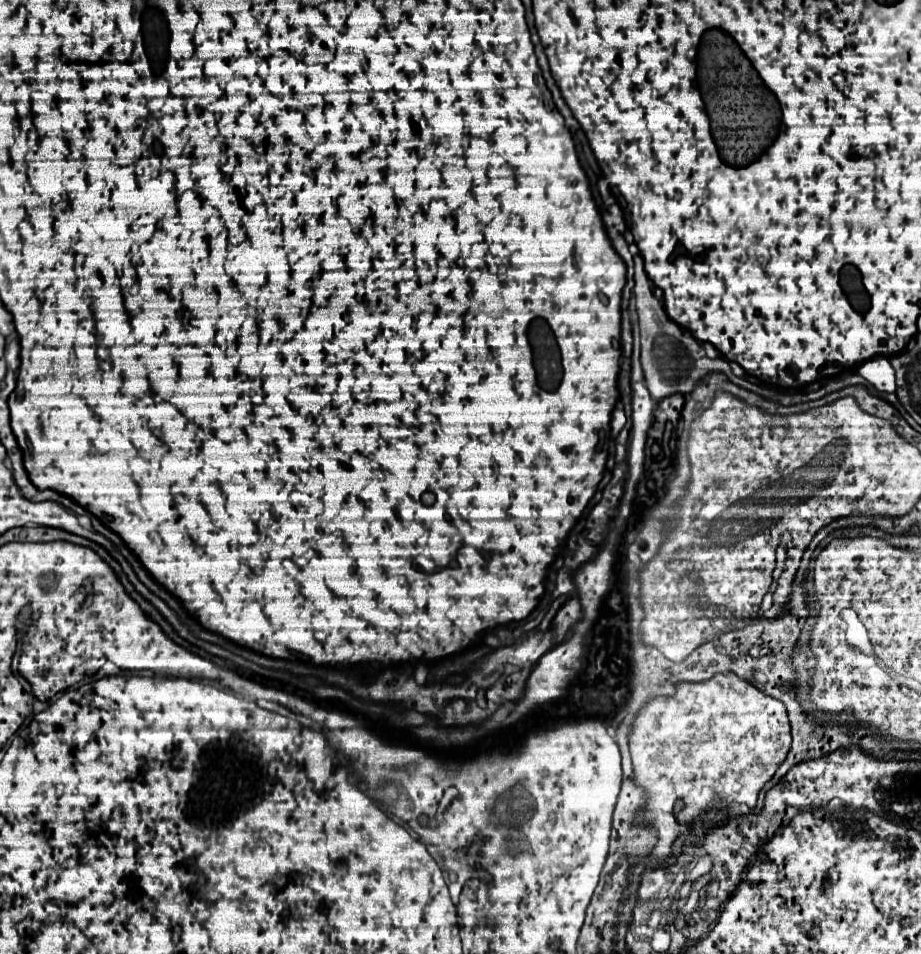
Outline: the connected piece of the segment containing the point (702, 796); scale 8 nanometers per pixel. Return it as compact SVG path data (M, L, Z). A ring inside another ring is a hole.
M715 674L705 682L677 682L675 694L669 698L655 696L637 712L629 730L629 748L633 760L633 780L647 794L645 806L635 814L635 824L655 828L657 842L647 856L663 862L671 856L673 844L683 832L691 832L693 814L703 814L713 802L727 800L755 808L757 794L787 758L791 746L791 730L785 706L759 692L753 684L741 680L737 674ZM677 800L683 800L683 810L675 810Z

